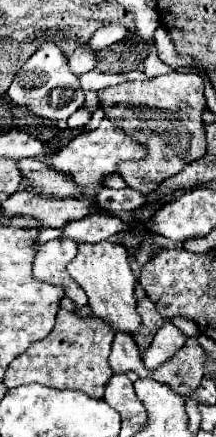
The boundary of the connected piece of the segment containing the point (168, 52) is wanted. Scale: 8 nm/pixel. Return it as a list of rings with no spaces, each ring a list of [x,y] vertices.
[[[159,27],[159,29],[155,31],[155,45],[157,45],[157,53],[159,53],[161,61],[167,63],[167,65],[171,65],[173,69],[175,69],[177,65],[197,65],[191,57],[189,57],[189,59],[187,59],[187,57],[179,57],[179,55],[175,53],[173,43],[171,43],[171,37],[167,35],[167,31],[165,31],[163,27]]]

